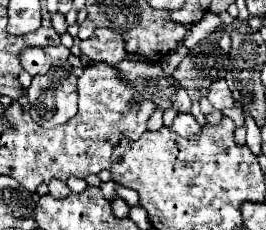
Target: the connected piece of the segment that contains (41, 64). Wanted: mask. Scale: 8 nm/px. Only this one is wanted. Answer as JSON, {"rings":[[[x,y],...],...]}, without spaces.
{"rings":[[[49,46],[49,48],[27,48],[21,52],[21,64],[23,68],[35,76],[35,74],[45,74],[55,62],[67,60],[71,52],[65,46]]]}

